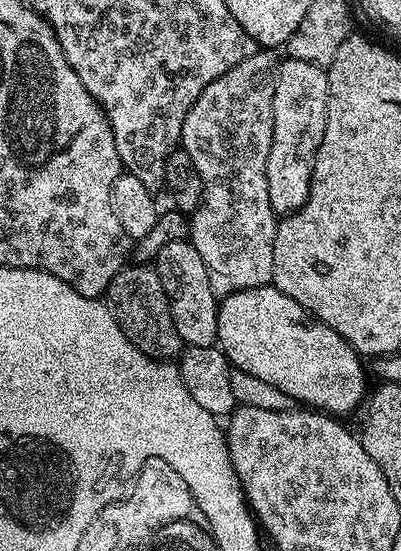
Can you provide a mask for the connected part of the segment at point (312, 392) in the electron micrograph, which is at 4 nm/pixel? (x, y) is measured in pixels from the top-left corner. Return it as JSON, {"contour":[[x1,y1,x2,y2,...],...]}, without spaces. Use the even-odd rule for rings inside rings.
{"contour":[[276,286,242,289,238,293,223,296,219,300,216,316,216,343,235,370,254,373,254,377,270,381,274,389,282,389,282,393,286,393,297,404,319,409,333,417,345,417,365,402,369,390,365,360,339,333,330,329,330,325,315,317,310,318,298,301,286,297,286,293]]}

